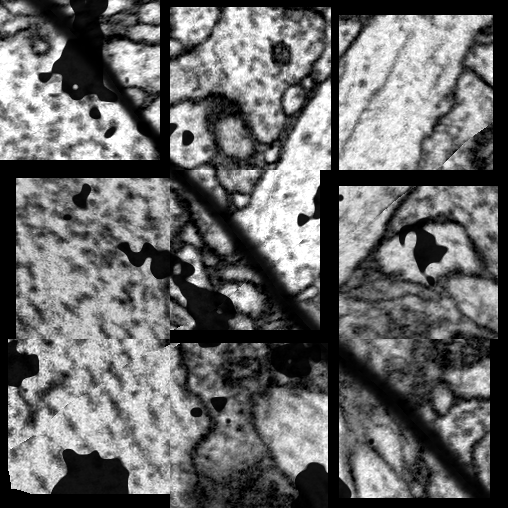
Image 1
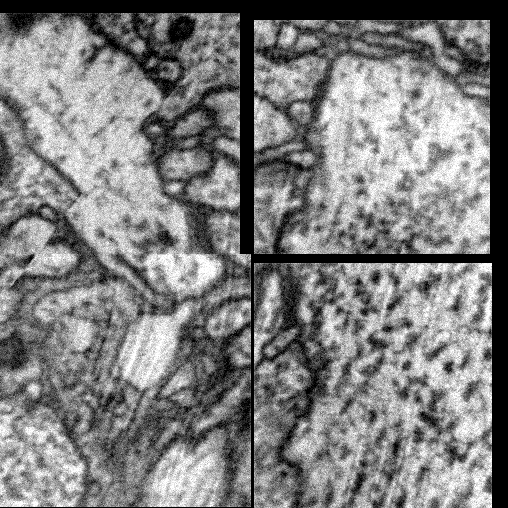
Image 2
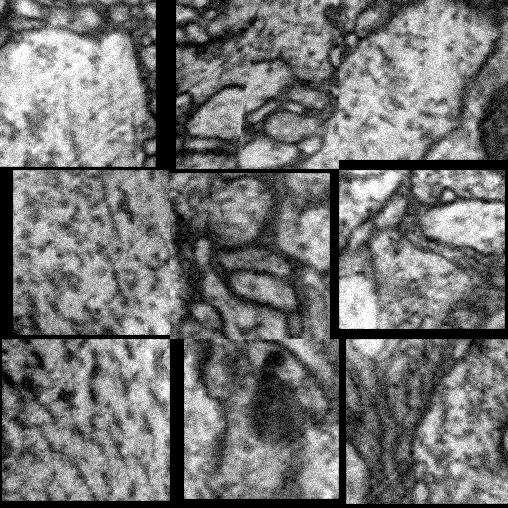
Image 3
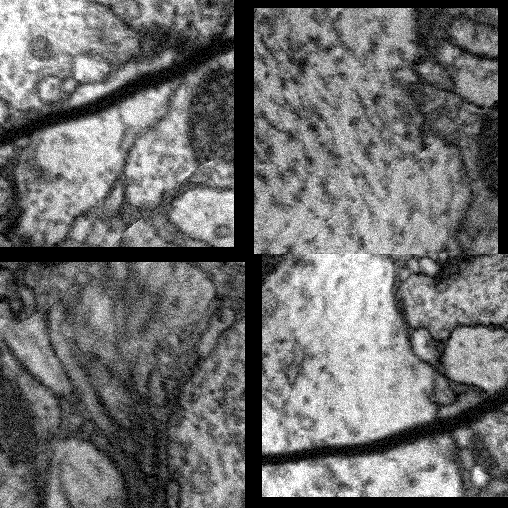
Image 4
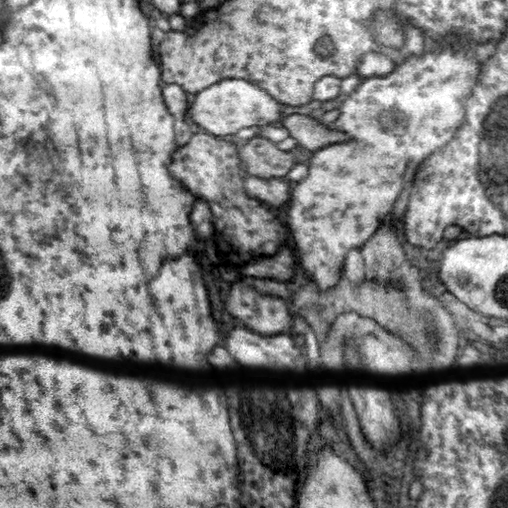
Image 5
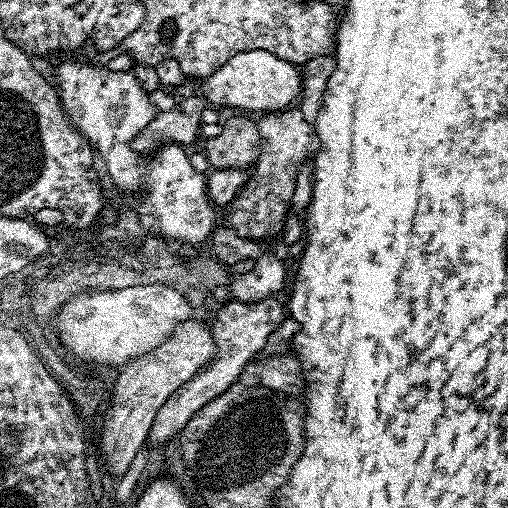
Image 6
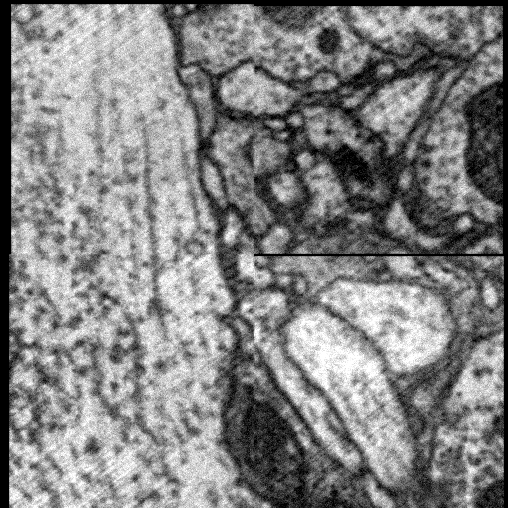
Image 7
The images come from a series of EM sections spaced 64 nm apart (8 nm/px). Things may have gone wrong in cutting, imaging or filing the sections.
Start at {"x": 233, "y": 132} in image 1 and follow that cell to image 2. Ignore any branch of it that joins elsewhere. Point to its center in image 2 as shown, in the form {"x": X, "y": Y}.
{"x": 196, "y": 121}

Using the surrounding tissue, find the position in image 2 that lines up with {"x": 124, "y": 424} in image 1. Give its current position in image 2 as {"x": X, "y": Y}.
{"x": 396, "y": 478}

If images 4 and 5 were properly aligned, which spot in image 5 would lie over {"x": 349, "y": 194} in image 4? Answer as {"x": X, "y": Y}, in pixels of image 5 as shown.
{"x": 111, "y": 415}

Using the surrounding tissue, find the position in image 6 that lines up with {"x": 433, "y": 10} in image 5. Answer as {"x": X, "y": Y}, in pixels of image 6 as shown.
{"x": 76, "y": 11}

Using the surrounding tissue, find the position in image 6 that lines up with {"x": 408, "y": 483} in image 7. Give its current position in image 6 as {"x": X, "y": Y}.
{"x": 100, "y": 484}

